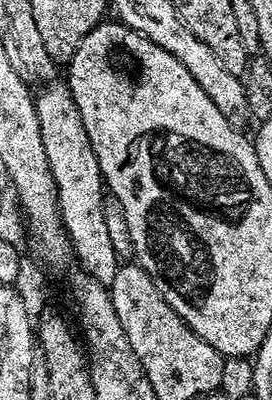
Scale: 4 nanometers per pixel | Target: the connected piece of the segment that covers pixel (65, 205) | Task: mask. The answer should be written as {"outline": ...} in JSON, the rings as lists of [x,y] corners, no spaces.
{"outline":[[[52,82],[40,91],[43,92],[34,96],[37,121],[41,127],[45,157],[53,173],[55,188],[59,191],[59,211],[63,215],[67,236],[71,239],[71,248],[75,250],[75,258],[82,270],[100,283],[110,284],[117,270],[117,258],[102,216],[105,184],[89,133],[85,133],[85,125],[81,125],[77,101],[71,99],[70,91],[62,82]]]}

